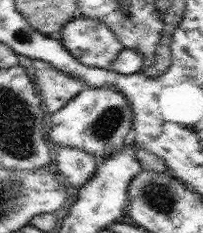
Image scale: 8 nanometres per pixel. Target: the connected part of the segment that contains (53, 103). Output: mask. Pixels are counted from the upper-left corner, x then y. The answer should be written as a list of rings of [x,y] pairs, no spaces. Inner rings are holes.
[[[32,59],[28,64],[46,113],[52,115],[61,110],[80,90],[87,88],[84,80],[61,72],[48,62]]]

